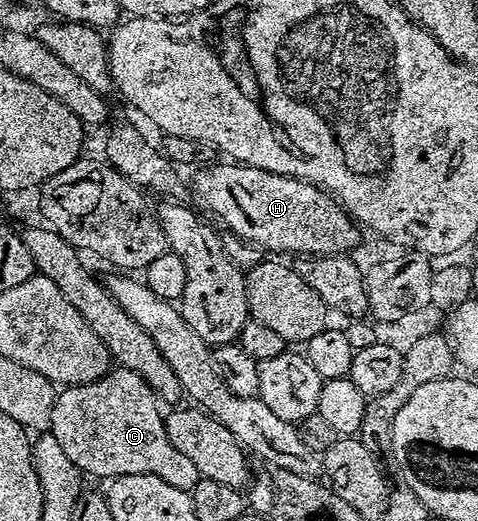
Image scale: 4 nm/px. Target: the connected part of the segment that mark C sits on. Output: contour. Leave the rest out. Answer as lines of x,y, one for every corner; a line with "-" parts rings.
115,367
96,381
62,388
56,394
49,432
64,449
65,455
86,476
89,474
108,480
129,474
151,474
165,479
177,490
190,492
200,479
199,472
194,462
186,458
169,440
166,420
158,404
159,399
147,381
141,379
136,372

